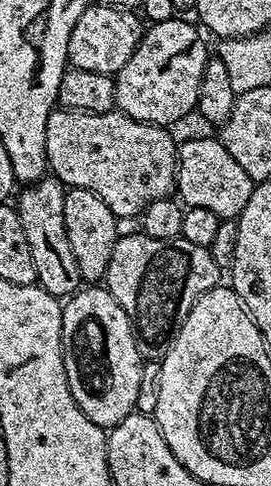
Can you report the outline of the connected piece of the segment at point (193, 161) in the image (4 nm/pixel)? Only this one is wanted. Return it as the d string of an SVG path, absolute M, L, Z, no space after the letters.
M220 138L189 139L182 142L177 149L177 181L176 194L182 204L199 209L211 209L221 219L236 219L243 213L247 201L251 201L251 193L255 181L243 173L239 161L227 153Z

